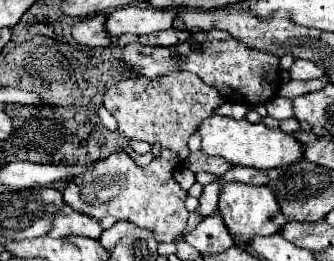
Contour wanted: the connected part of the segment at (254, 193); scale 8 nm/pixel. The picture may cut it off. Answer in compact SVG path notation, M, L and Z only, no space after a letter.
M226 182L222 186L218 210L224 218L224 224L230 230L230 234L236 236L234 238L236 242L248 242L256 234L260 234L260 236L276 234L282 228L282 224L286 222L280 208L278 208L276 196L268 186L250 186L250 184L240 184L240 182Z

